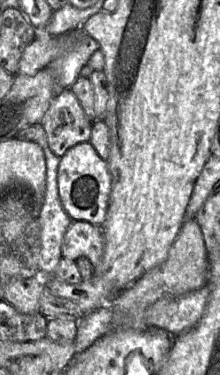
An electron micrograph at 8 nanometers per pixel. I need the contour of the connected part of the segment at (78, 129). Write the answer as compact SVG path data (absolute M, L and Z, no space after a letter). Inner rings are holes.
M70 88L56 93L41 123L45 130L50 150L59 158L76 144L90 141L93 122L88 119Z

